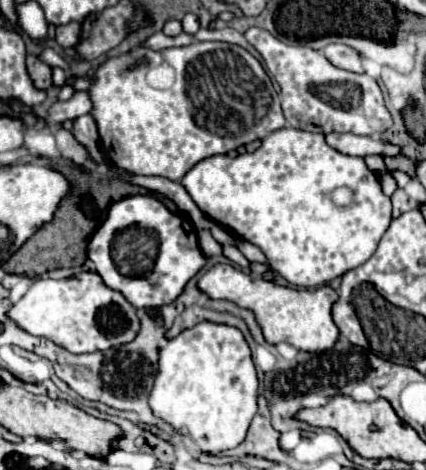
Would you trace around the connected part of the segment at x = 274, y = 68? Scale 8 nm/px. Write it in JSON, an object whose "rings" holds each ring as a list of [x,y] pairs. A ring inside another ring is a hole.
{"rings":[[[256,26],[248,28],[244,38],[258,50],[268,74],[278,82],[282,112],[288,126],[320,134],[352,132],[362,136],[378,136],[392,126],[380,86],[370,76],[340,70],[332,66],[320,50],[284,44]]]}

